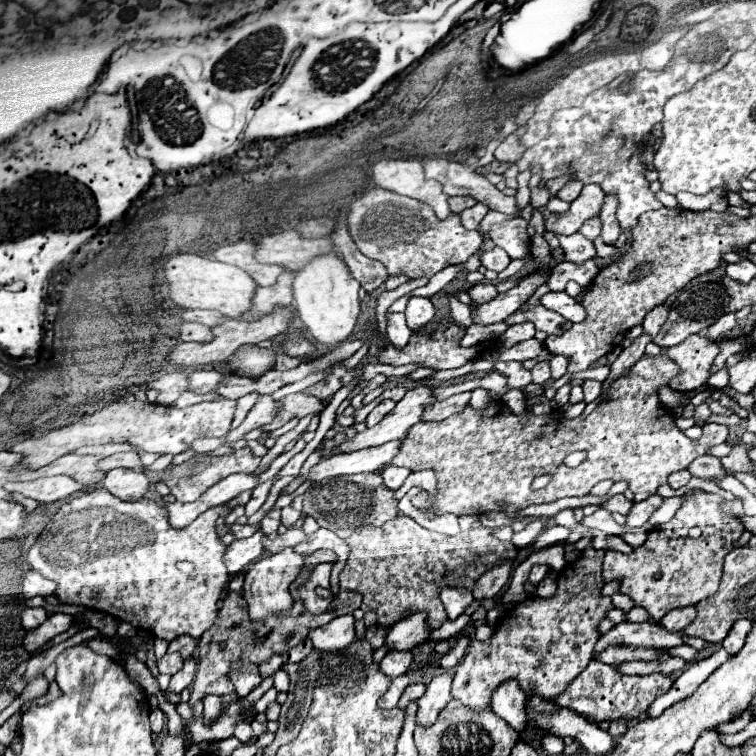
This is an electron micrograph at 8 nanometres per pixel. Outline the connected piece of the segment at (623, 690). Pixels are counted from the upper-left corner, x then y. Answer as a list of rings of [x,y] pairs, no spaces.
[[[593,659],[587,665],[587,669],[583,673],[579,673],[579,677],[575,677],[575,681],[571,681],[571,685],[567,685],[567,689],[563,693],[559,693],[559,699],[553,697],[549,701],[555,705],[573,709],[573,711],[581,713],[583,717],[589,717],[597,723],[613,721],[613,719],[639,719],[639,717],[643,717],[643,713],[645,713],[647,705],[651,705],[651,701],[655,701],[659,695],[663,695],[671,689],[671,683],[673,683],[671,677],[665,673],[633,677],[633,675],[623,675],[615,667]]]

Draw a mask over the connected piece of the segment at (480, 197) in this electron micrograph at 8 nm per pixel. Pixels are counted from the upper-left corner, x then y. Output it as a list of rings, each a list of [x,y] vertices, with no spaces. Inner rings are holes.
[[[429,159],[423,163],[423,169],[425,177],[439,181],[443,185],[443,193],[447,195],[469,195],[491,211],[505,215],[513,215],[517,211],[515,197],[493,187],[481,173],[473,171],[473,165],[469,167],[449,159]]]

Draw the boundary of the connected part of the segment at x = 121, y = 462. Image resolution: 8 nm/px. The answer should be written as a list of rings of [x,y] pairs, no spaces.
[[[129,451],[129,453],[115,453],[103,461],[99,461],[99,471],[109,471],[111,467],[129,467],[129,469],[135,469],[135,471],[143,471],[143,465],[139,461],[139,455]]]

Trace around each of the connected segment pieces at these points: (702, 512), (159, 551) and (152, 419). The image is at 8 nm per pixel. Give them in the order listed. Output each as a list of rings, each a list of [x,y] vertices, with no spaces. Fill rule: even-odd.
[[[691,491],[689,495],[691,497],[683,501],[683,505],[673,515],[673,519],[663,525],[657,525],[653,531],[649,531],[647,541],[641,547],[637,547],[633,553],[623,555],[619,551],[607,551],[605,559],[603,559],[605,581],[621,579],[621,593],[629,595],[635,601],[635,605],[645,607],[655,621],[659,621],[671,609],[697,605],[699,601],[711,597],[719,587],[725,555],[733,549],[733,541],[737,541],[741,537],[741,533],[745,531],[743,523],[737,517],[725,515],[719,509],[725,501],[723,497],[711,495],[705,491]]]
[[[95,487],[59,507],[59,511],[45,525],[43,533],[29,549],[27,561],[45,579],[57,583],[55,597],[59,603],[83,605],[87,609],[109,613],[119,621],[131,623],[135,629],[143,629],[167,641],[173,641],[179,635],[199,639],[213,625],[217,617],[217,601],[221,599],[221,591],[231,579],[223,563],[223,553],[227,547],[215,533],[215,521],[219,517],[227,517],[229,513],[229,505],[217,505],[201,513],[191,525],[175,529],[167,521],[167,507],[163,503],[155,503],[151,499],[123,503],[115,495],[107,493],[107,489]],[[99,509],[107,509],[107,513],[123,513],[123,517],[139,517],[139,521],[143,521],[143,529],[151,529],[151,541],[147,541],[147,545],[131,545],[131,549],[87,549],[87,545],[83,545],[83,521],[91,521]]]
[[[219,397],[215,401],[203,401],[185,409],[177,407],[163,407],[147,401],[133,401],[133,403],[111,403],[101,407],[99,411],[81,417],[75,423],[63,425],[59,429],[49,431],[47,435],[39,439],[23,439],[11,447],[11,451],[21,453],[21,465],[29,469],[39,469],[63,455],[67,455],[73,449],[85,447],[85,445],[103,445],[103,443],[131,443],[137,445],[149,453],[157,455],[177,455],[187,453],[187,445],[195,441],[197,437],[221,437],[229,431],[233,413],[235,413],[237,401]]]

